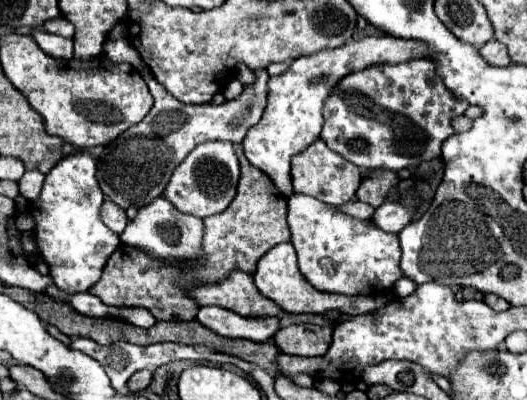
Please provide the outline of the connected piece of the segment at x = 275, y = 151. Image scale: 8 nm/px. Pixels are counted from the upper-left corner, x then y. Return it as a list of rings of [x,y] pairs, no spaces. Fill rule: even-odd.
[[[369,36],[333,50],[321,50],[317,54],[297,58],[285,74],[269,80],[267,108],[263,118],[257,126],[249,128],[247,136],[243,138],[247,160],[265,172],[277,190],[289,198],[293,194],[289,160],[293,154],[299,154],[319,138],[323,128],[323,102],[331,88],[349,72],[363,70],[373,64],[399,64],[413,58],[429,58],[429,48],[425,48],[425,44],[417,44],[415,40],[397,40],[391,36]]]

